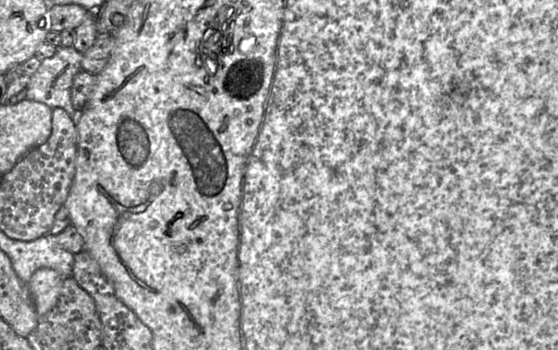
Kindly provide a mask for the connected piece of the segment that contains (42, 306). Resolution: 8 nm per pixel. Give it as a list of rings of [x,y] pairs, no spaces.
[[[40,268],[31,276],[27,286],[38,319],[45,316],[56,305],[65,278],[50,268]]]

